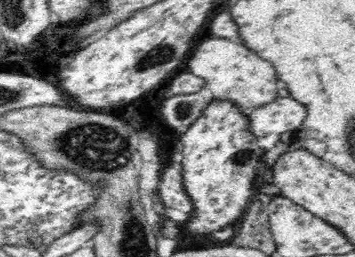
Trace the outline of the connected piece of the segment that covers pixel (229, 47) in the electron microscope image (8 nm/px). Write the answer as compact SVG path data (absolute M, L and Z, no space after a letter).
M206 35L200 39L200 43L186 62L186 71L204 79L203 88L211 90L213 100L229 100L239 108L249 111L255 107L263 107L278 98L279 79L275 77L273 65L234 40Z

